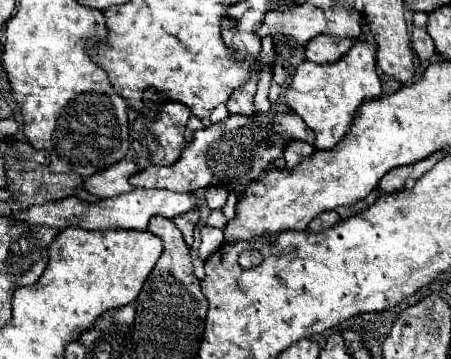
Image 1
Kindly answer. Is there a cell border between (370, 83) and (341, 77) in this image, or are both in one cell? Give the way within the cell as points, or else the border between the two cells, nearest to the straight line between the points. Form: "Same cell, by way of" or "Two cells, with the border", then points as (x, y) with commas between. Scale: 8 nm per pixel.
Same cell, by way of (356, 75)

